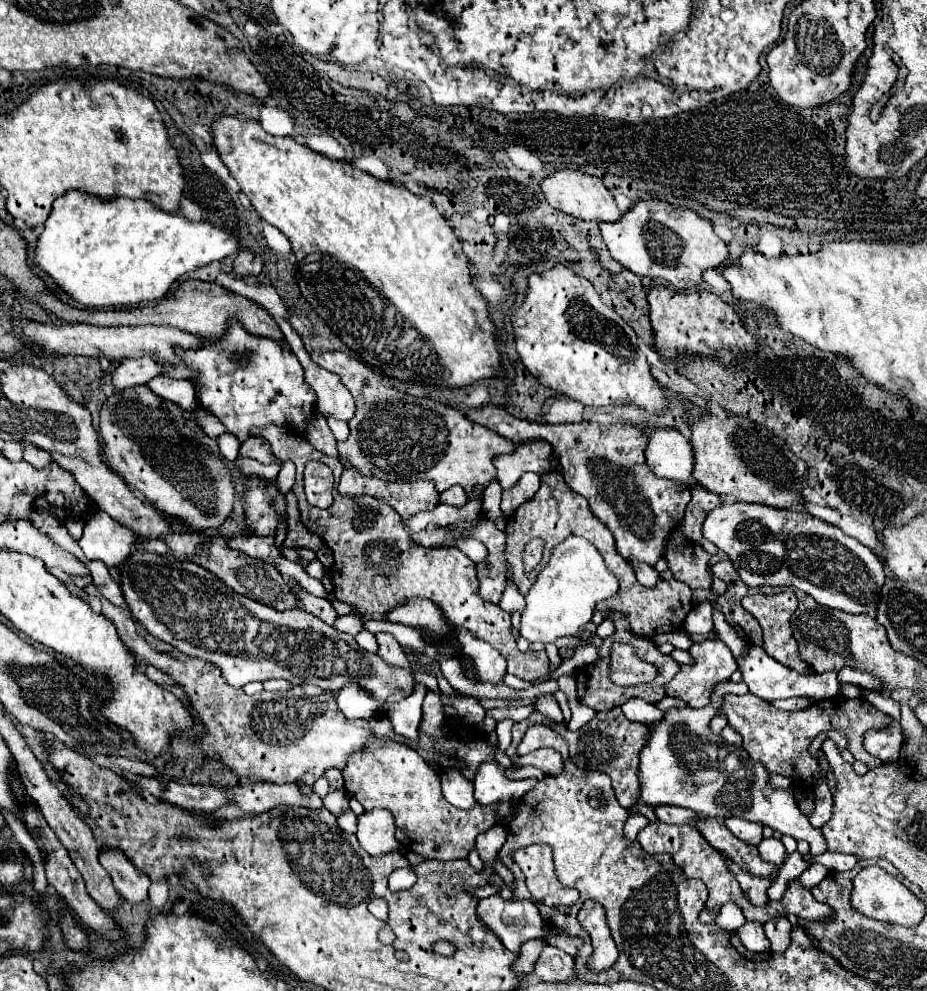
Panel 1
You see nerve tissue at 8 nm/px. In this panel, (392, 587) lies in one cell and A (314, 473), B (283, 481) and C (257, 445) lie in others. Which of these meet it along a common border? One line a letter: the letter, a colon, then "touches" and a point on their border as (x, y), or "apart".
A: touches (304, 486)
B: touches (295, 471)
C: touches (268, 443)

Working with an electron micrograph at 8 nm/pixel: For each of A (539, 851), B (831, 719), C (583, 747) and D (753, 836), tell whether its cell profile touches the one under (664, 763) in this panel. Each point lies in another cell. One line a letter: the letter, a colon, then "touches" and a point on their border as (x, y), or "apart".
A: apart
B: touches (756, 759)
C: touches (639, 763)
D: touches (744, 819)

